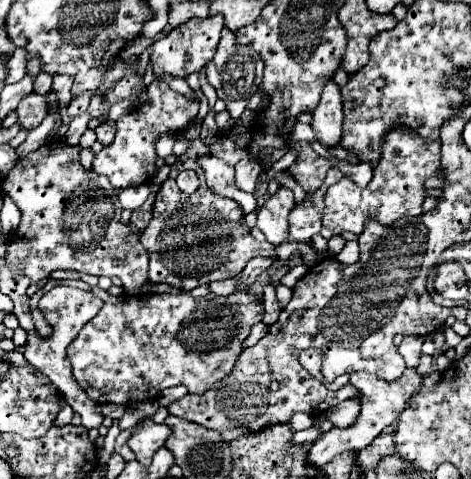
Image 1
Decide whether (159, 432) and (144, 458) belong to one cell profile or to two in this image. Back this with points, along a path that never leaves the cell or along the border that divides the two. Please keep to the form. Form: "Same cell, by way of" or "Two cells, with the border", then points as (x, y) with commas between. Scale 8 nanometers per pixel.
Same cell, by way of (145, 445)

